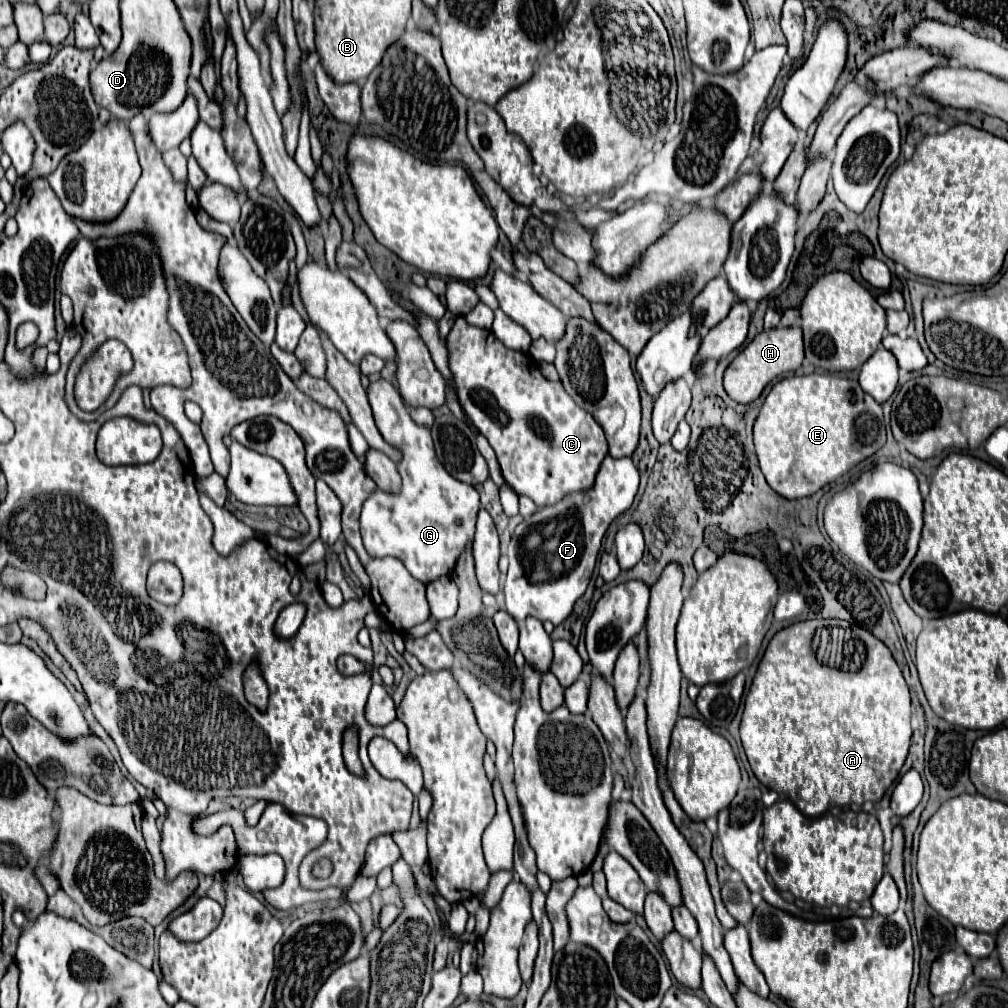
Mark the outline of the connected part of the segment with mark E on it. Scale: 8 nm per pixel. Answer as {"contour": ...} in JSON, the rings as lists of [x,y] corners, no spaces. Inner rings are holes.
{"contour":[[[834,374],[790,376],[772,386],[754,424],[760,468],[780,496],[812,496],[886,444],[882,406],[856,380]]]}

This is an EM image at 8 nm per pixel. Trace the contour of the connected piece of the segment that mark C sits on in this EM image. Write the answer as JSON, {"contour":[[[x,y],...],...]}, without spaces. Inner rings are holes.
{"contour":[[[458,316],[454,328],[448,334],[448,350],[450,370],[458,386],[460,404],[478,426],[480,434],[488,438],[498,456],[506,484],[512,486],[518,496],[528,496],[540,508],[560,502],[566,494],[576,490],[590,490],[590,486],[594,486],[596,472],[608,454],[604,430],[590,412],[578,408],[574,398],[566,394],[560,382],[546,380],[538,370],[538,364],[534,364],[528,354],[504,348],[490,330],[466,324],[464,316]]]}

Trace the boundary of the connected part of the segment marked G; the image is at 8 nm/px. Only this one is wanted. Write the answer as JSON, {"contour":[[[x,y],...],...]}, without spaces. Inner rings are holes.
{"contour":[[[382,378],[372,382],[367,396],[382,438],[402,452],[402,460],[398,462],[402,488],[394,494],[376,488],[362,504],[360,532],[364,548],[374,558],[400,558],[416,580],[430,584],[432,580],[454,572],[458,556],[466,544],[474,540],[480,496],[472,484],[458,482],[436,460],[430,430],[412,420],[398,390],[388,380]],[[410,462],[412,468],[420,468],[420,482],[408,474]],[[456,520],[460,520],[460,524],[456,524]]]}

